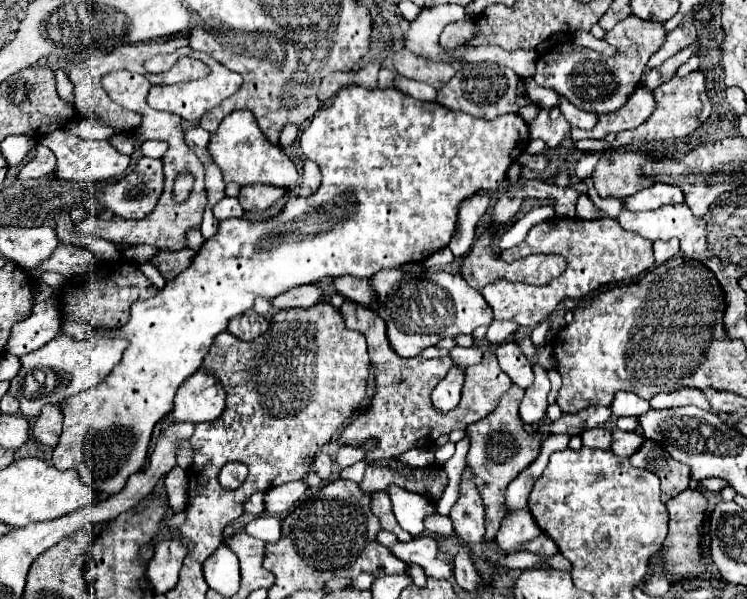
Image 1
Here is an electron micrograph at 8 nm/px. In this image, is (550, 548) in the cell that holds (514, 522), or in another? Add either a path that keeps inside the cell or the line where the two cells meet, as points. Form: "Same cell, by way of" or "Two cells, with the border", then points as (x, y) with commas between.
Two cells, with the border (519, 550), (522, 544), (528, 544), (529, 541), (532, 541), (533, 539), (535, 539), (535, 537), (541, 535), (542, 532)

